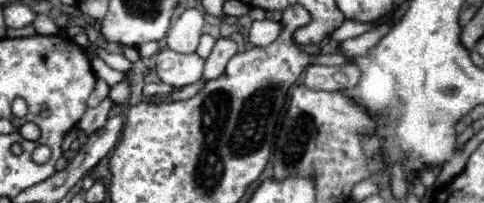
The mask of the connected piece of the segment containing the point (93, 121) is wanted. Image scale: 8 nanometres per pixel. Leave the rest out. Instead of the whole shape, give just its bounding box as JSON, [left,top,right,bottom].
[78,99,112,135]

